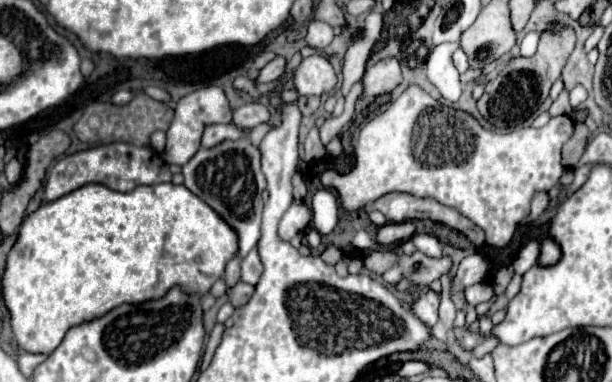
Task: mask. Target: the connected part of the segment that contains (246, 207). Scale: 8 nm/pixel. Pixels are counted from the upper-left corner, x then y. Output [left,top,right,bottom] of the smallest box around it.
[182,138,266,288]

